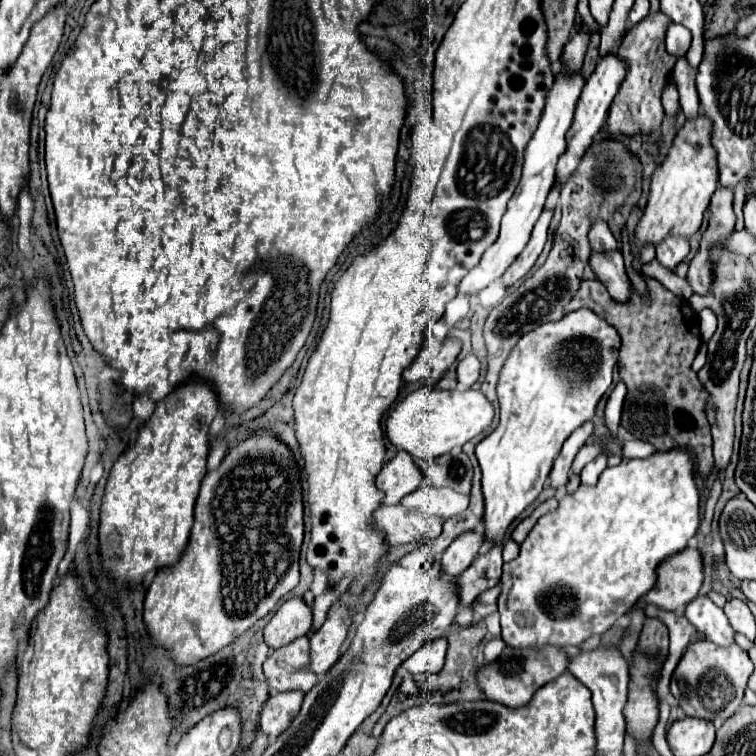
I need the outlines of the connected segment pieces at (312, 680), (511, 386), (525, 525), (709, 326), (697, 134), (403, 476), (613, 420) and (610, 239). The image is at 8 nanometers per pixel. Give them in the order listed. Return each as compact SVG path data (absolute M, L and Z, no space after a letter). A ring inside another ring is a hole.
M297 638L285 648L273 650L263 664L271 694L301 690L309 692L317 684L317 674L309 670L309 638Z
M581 308L565 314L557 322L547 322L525 334L509 358L505 360L499 382L497 382L497 398L499 398L499 430L493 430L479 448L479 466L483 472L483 494L485 494L485 518L483 532L487 540L501 542L509 524L541 494L543 484L551 472L553 460L559 454L563 442L569 434L579 428L583 422L591 420L595 414L595 406L611 386L613 368L617 364L621 338L611 324L599 318L593 310Z
M539 506L533 511L530 516L521 520L514 531L511 533L511 538L518 544L521 544L525 540L529 532L532 530L533 526L536 524L537 519L540 518L538 510Z
M705 308L699 312L699 326L701 326L701 336L707 342L709 336L713 336L713 332L717 330L717 316L713 316L713 310Z
M699 112L697 118L687 120L673 138L667 158L651 176L649 202L635 232L639 248L643 248L645 244L657 246L669 234L681 234L689 238L701 228L703 214L709 208L709 200L717 190L719 180L717 152L711 144L711 128L711 120L703 112Z
M397 452L377 474L377 488L385 494L381 504L399 504L403 496L421 486L421 470L407 452Z
M617 382L617 386L613 388L607 404L605 404L605 426L611 434L611 438L617 436L617 428L619 428L619 420L621 420L621 408L623 408L623 400L625 400L627 388L623 382Z
M601 218L593 222L593 226L589 228L589 242L593 250L615 250L617 248L615 236L611 234L607 222Z

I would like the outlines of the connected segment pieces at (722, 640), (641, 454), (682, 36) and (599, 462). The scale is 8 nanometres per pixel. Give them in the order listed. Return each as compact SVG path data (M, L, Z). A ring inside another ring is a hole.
M693 598L685 606L685 616L697 630L705 632L711 642L717 646L731 646L735 642L735 632L725 616L725 612L715 606L709 598Z
M627 440L623 444L623 456L625 458L645 458L645 454L653 454L655 448L651 444L645 444L641 440Z
M669 26L667 30L667 50L669 54L681 58L691 46L691 32L685 26Z
M607 452L605 454L599 454L593 462L589 462L583 470L581 470L581 482L583 484L595 484L597 482L597 478L599 478L599 474L605 470L605 466L607 466Z

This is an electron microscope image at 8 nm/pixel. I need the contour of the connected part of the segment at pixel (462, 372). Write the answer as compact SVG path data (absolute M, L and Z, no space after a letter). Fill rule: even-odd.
M469 354L457 364L457 382L465 386L473 386L479 378L479 360Z

